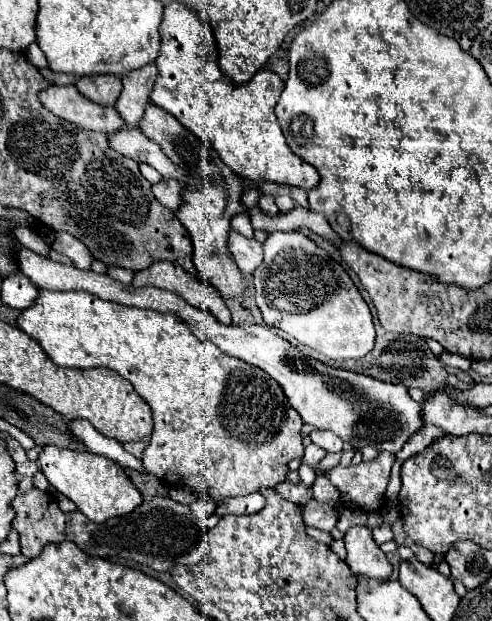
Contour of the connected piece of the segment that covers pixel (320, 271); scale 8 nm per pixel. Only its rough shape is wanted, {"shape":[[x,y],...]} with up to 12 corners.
{"shape":[[275,231],[255,303],[329,359],[375,345],[347,271],[301,231]]}

